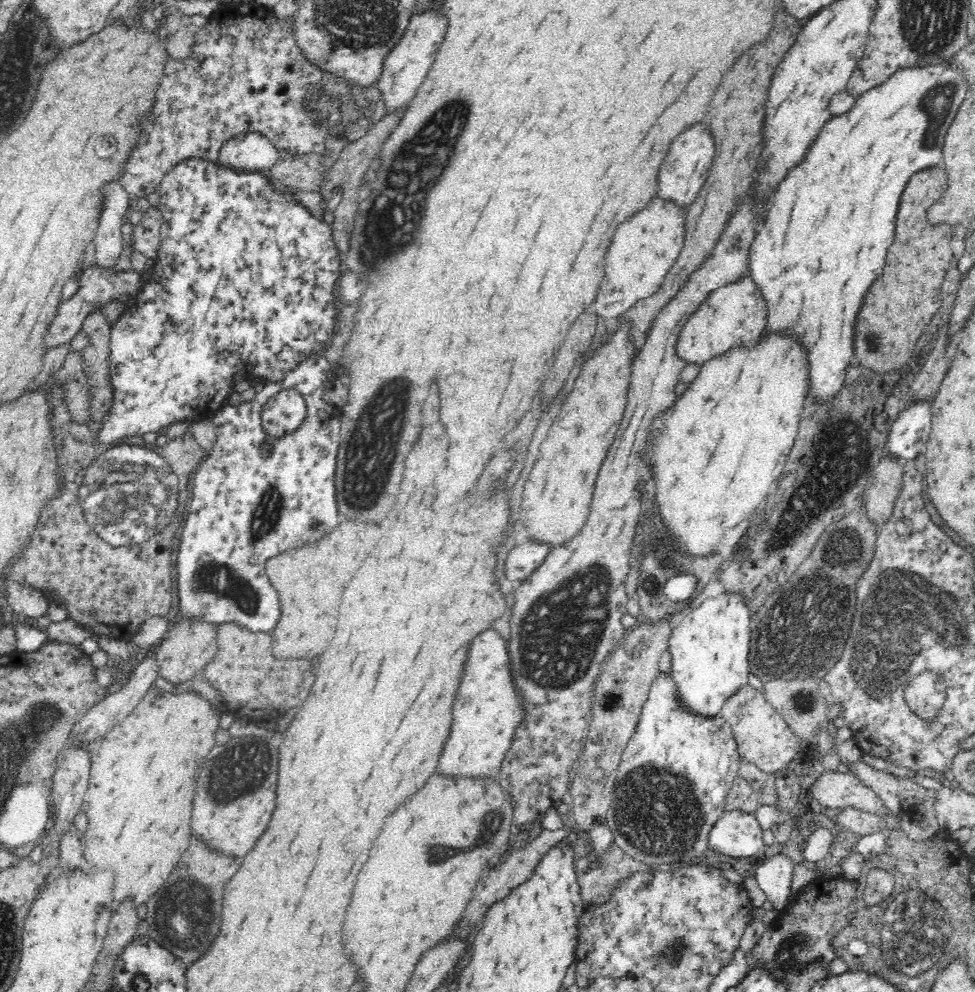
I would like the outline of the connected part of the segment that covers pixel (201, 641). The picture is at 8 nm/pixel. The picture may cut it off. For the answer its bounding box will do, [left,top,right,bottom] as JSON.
[154,619,217,688]

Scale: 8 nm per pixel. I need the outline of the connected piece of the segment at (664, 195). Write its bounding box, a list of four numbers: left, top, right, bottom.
[658,126,714,208]

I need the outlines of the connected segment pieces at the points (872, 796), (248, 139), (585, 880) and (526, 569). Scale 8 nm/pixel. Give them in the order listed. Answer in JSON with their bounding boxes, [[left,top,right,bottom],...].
[[806,769,888,819],[215,133,279,173],[576,841,654,910],[504,542,550,580]]

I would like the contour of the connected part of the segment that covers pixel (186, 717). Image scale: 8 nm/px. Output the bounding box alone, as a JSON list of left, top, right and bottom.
[83,689,218,909]

